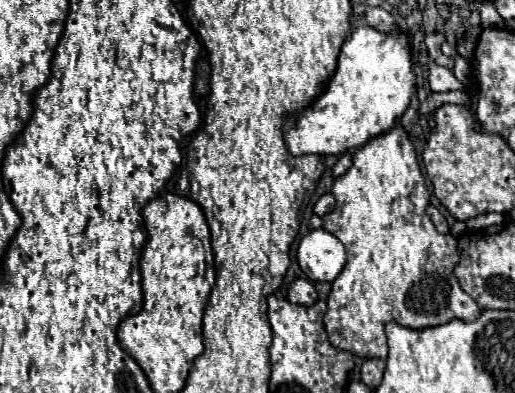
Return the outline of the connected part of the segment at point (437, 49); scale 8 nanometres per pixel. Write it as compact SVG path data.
M435 30L435 32L427 32L427 34L425 34L425 46L427 46L431 58L433 58L437 64L441 64L441 66L453 68L453 58L447 58L447 56L441 54L441 44L443 44L443 42L445 42L445 32Z

